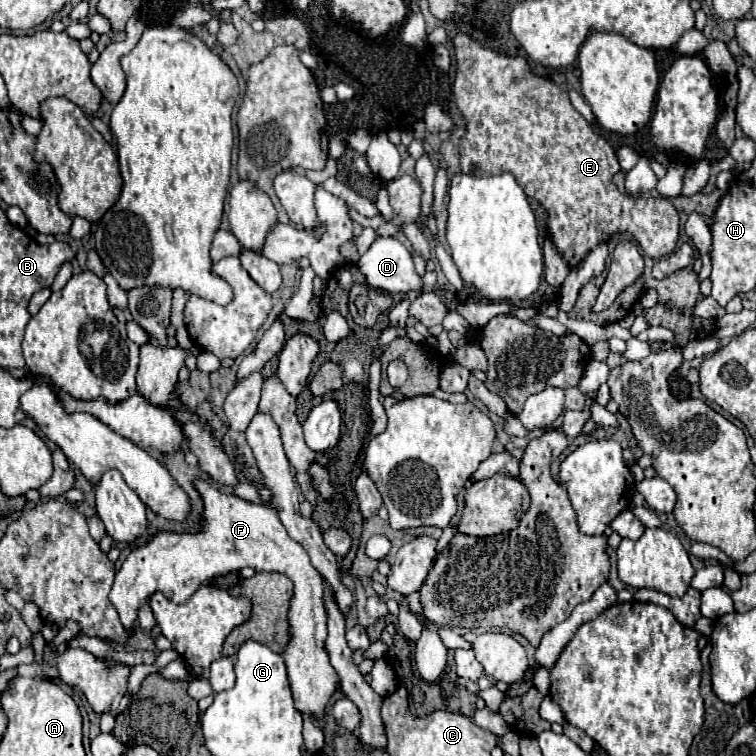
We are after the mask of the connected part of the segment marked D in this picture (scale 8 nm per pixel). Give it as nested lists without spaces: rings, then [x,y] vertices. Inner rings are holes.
[[[377,237],[357,267],[373,289],[387,293],[423,291],[423,277],[415,271],[411,253],[395,237]]]

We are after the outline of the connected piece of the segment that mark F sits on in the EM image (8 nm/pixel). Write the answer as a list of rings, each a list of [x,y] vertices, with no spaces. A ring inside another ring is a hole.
[[[195,479],[193,485],[203,499],[201,529],[195,533],[157,531],[151,541],[129,553],[115,575],[109,599],[115,605],[123,627],[127,627],[129,631],[133,629],[133,625],[137,623],[137,609],[155,591],[161,591],[173,603],[185,603],[203,581],[239,571],[243,567],[287,575],[293,581],[295,591],[287,615],[291,639],[283,651],[283,661],[287,665],[297,711],[309,715],[315,727],[323,729],[325,707],[337,691],[339,675],[331,667],[329,653],[325,649],[327,609],[323,599],[321,573],[311,565],[311,559],[303,545],[287,535],[273,507],[257,505],[233,493],[225,493],[205,479]]]

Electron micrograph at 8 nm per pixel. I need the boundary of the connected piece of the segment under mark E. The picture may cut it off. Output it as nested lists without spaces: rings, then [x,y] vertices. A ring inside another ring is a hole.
[[[463,33],[455,37],[455,57],[457,77],[453,83],[453,95],[467,123],[465,137],[461,141],[463,173],[479,177],[499,173],[515,175],[525,193],[547,209],[549,237],[557,245],[563,259],[571,263],[571,267],[575,267],[597,243],[607,241],[613,233],[619,231],[631,233],[639,241],[645,255],[653,259],[673,253],[679,237],[679,217],[675,207],[665,197],[645,199],[639,195],[621,193],[615,187],[612,178],[621,170],[615,151],[591,129],[583,115],[577,113],[565,91],[561,91],[553,81],[533,75],[525,59],[491,51]]]

